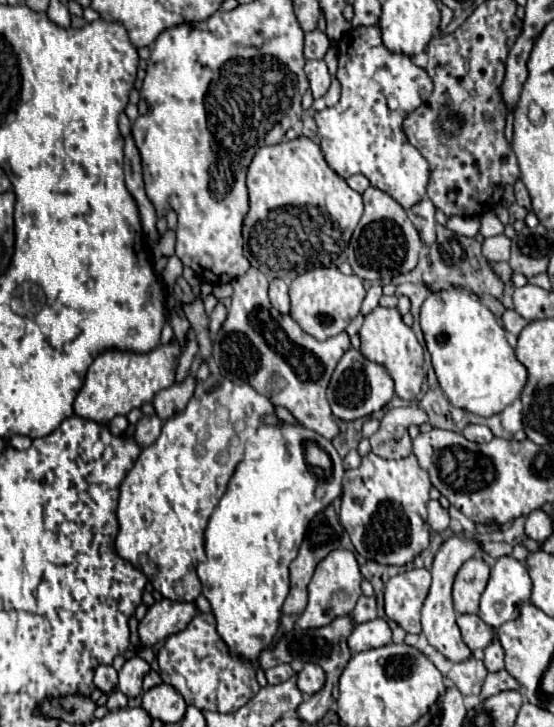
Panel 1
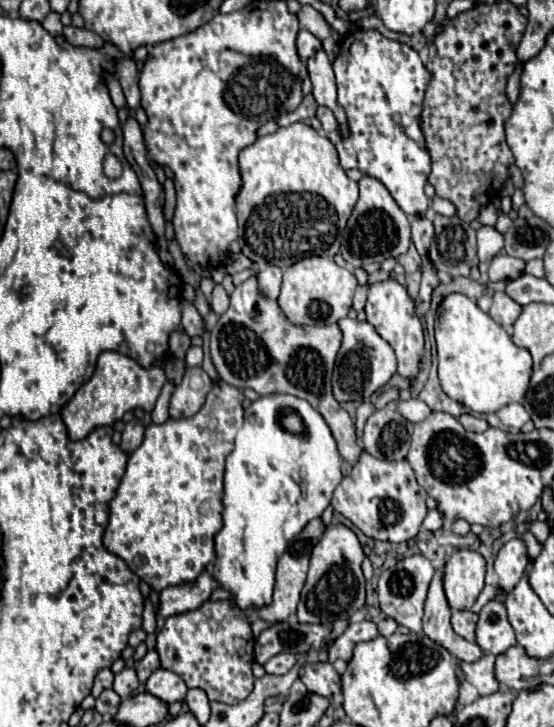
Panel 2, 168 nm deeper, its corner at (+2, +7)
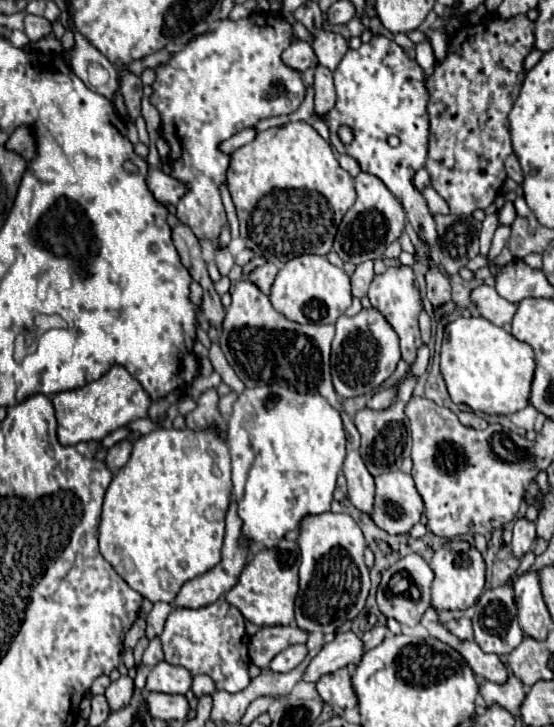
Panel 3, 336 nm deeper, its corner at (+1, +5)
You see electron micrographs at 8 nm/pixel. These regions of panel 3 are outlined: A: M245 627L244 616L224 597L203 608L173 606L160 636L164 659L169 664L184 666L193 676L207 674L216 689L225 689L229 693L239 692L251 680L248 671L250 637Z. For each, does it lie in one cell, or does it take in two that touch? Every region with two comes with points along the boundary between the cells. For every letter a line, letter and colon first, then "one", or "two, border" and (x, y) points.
A: one

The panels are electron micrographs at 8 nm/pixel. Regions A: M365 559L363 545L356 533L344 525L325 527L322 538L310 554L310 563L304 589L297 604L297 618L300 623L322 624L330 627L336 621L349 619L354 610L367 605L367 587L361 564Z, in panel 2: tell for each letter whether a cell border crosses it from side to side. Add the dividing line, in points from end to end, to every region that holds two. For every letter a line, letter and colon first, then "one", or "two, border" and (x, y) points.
A: one

